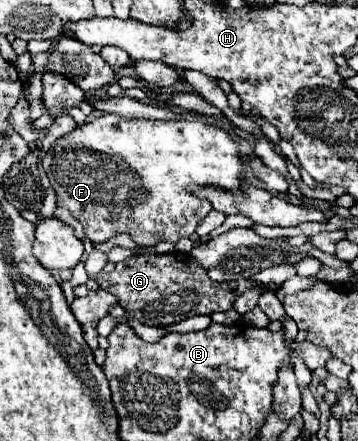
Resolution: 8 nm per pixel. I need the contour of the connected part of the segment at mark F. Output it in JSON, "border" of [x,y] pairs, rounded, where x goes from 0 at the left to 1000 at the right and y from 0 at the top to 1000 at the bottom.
{"border":[[[288,259],[277,268],[260,268],[249,277],[237,277],[232,286],[215,286],[204,299],[170,308],[148,331],[142,340],[120,354],[120,385],[142,413],[142,426],[154,431],[159,440],[159,467],[165,472],[187,472],[209,499],[221,499],[237,517],[237,531],[249,544],[260,549],[293,549],[327,531],[360,531],[377,553],[388,558],[433,558],[444,549],[478,549],[478,553],[494,553],[506,540],[528,540],[550,508],[584,485],[589,467],[584,467],[584,454],[561,454],[550,449],[545,440],[534,440],[522,431],[528,417],[545,417],[545,422],[601,422],[601,426],[628,426],[634,435],[651,435],[662,444],[684,440],[673,426],[684,417],[684,358],[668,349],[668,327],[651,317],[651,308],[640,299],[628,299],[623,290],[601,286],[601,281],[578,281],[578,277],[561,277],[561,272],[355,272],[344,263],[327,263],[327,259]]]}

